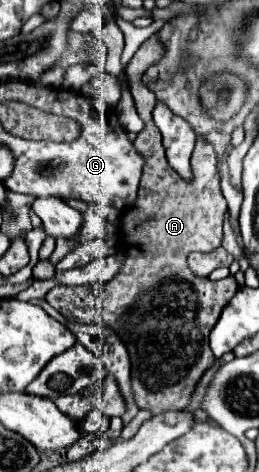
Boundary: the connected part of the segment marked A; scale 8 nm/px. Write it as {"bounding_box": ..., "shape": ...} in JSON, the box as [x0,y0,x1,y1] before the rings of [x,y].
{"bounding_box":[48,34,238,414],"shape":[[[152,34],[134,54],[126,68],[126,76],[130,82],[130,92],[136,102],[138,116],[144,122],[144,130],[136,136],[134,148],[144,158],[144,170],[140,178],[140,188],[134,206],[122,212],[120,226],[118,226],[118,242],[120,254],[124,256],[120,272],[106,284],[92,284],[92,286],[68,286],[58,284],[48,292],[48,304],[56,308],[66,320],[80,322],[80,324],[106,324],[112,328],[118,338],[124,342],[132,362],[132,392],[138,408],[150,410],[152,414],[164,414],[182,410],[190,402],[190,394],[200,380],[200,376],[214,364],[214,354],[208,346],[208,334],[220,316],[220,310],[228,304],[232,294],[236,294],[238,284],[236,280],[210,280],[196,276],[188,266],[190,252],[208,252],[218,248],[222,242],[222,222],[228,212],[226,200],[220,192],[220,180],[216,170],[216,152],[214,146],[198,136],[196,148],[192,152],[192,182],[186,182],[166,160],[160,130],[156,130],[152,122],[152,110],[156,106],[154,94],[142,84],[144,72],[162,60],[166,54],[164,44],[160,42],[158,34]]]}

